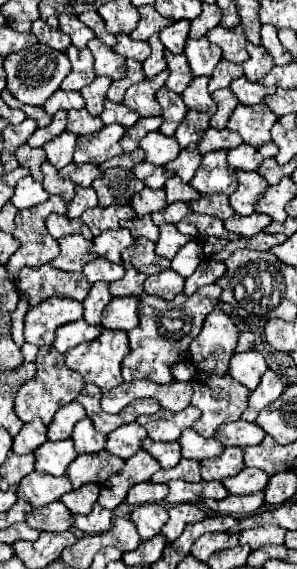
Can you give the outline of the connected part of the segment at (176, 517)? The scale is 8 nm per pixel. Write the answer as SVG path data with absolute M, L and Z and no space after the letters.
M181 503L181 505L175 505L169 509L169 521L163 525L163 533L167 537L167 541L175 541L183 529L191 523L197 523L197 521L203 521L205 519L205 513L193 505L193 503Z

